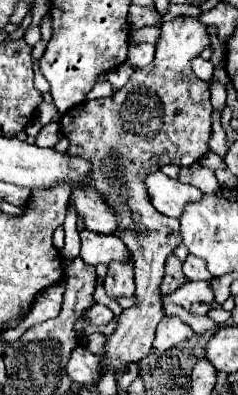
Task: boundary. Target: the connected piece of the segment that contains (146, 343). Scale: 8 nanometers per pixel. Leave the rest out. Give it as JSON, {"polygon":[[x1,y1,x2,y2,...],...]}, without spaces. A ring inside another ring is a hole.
{"polygon":[[185,16,185,18,175,18,173,22,165,22,161,26,163,34,161,40,157,42,157,52,155,60,145,66,135,70,133,78,111,98,97,98,97,100,85,100,71,110,67,110,61,116,61,132,69,140,69,148,65,154,69,156,81,156,91,162,91,172,89,172,89,184,103,194,105,202,113,208,115,216,119,218,117,226,117,236,125,242,129,252,135,258,135,296,139,298,139,304,135,308,127,308,121,312,121,316,115,322,115,332,107,336,105,342,105,354,99,356,99,364,105,376,109,370,119,376,127,368,129,362,141,360,143,356,149,354,153,338,155,338,155,328,163,318,163,294,161,294,161,282,163,282,163,266,167,256,181,244,181,234,179,234,179,220,169,218,155,210,151,206,145,178,151,172,157,172,163,164,181,164,189,166,197,162,199,158,209,152,209,138,211,138,211,102,209,102,209,82,203,82,201,78,195,76,191,70,191,60,203,52,203,48,210,45,209,34,205,30,205,24,199,20]]}

